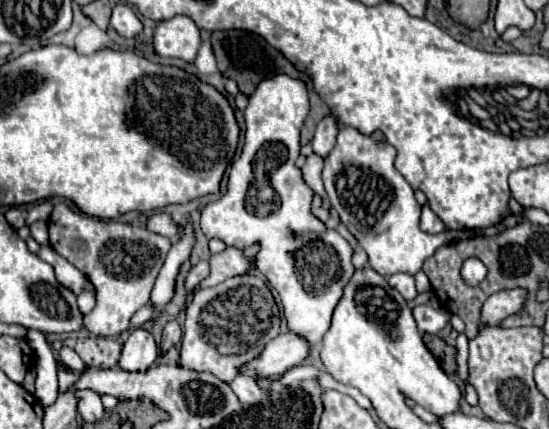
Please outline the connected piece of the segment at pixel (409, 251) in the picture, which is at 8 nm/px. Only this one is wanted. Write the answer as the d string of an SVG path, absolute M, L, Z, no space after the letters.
M341 127L337 143L323 167L323 183L333 209L339 213L341 223L365 249L369 265L383 277L393 273L415 275L437 247L480 235L476 229L447 229L437 235L423 233L419 229L421 205L415 201L411 185L395 169L395 155L395 147L387 145L381 133L375 133L375 137L363 137L357 129Z

